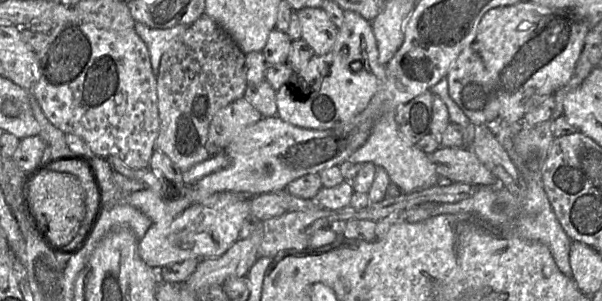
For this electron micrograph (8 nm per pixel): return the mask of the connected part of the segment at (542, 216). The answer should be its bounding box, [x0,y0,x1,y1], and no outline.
[404,142,572,277]

